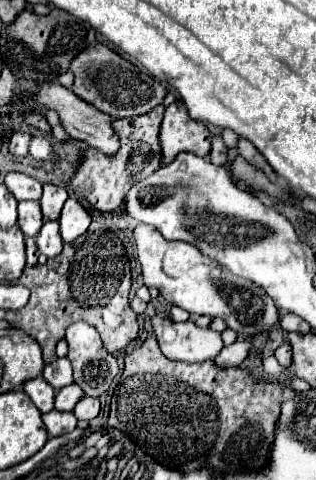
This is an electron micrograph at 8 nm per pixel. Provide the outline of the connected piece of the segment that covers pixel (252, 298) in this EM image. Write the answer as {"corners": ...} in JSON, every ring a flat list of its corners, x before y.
{"corners":[[143,223,133,229,133,239,145,285,157,287,165,301,189,311,191,315,221,317,243,339,253,339,261,333,271,335,277,327,279,309,265,289,241,277,233,277,233,273,221,269,217,261,205,257,197,247,185,241,167,241,157,229]]}

